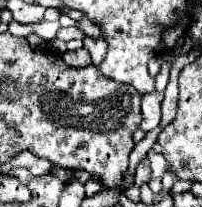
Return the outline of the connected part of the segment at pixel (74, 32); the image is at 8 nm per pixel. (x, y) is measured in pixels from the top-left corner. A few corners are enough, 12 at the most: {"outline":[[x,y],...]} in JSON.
{"outline":[[78,27],[61,28],[57,38],[62,41],[83,40],[86,35]]}

